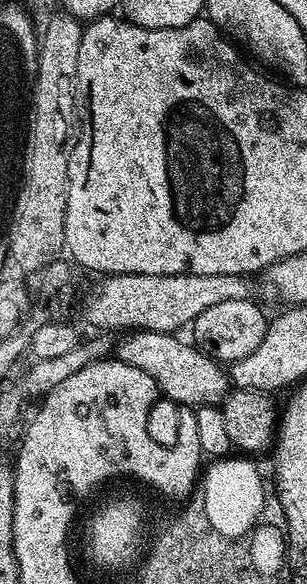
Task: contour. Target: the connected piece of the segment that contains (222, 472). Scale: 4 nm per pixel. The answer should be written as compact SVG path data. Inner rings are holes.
M238 455L217 458L209 468L205 468L200 483L201 490L204 489L203 511L210 525L220 535L232 540L247 536L255 528L264 507L264 485L257 467L251 461L251 458Z

